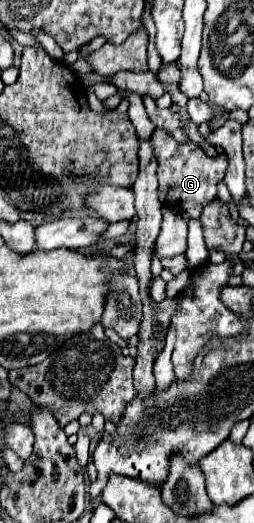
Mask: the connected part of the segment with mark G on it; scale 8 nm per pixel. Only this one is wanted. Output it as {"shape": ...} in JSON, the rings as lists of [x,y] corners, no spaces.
{"shape":[[[154,129],[150,137],[154,155],[158,159],[158,183],[160,183],[160,201],[180,211],[180,215],[188,221],[192,217],[200,217],[200,207],[216,197],[216,183],[224,177],[228,159],[224,153],[218,157],[208,157],[196,143],[176,143],[166,131]]]}

